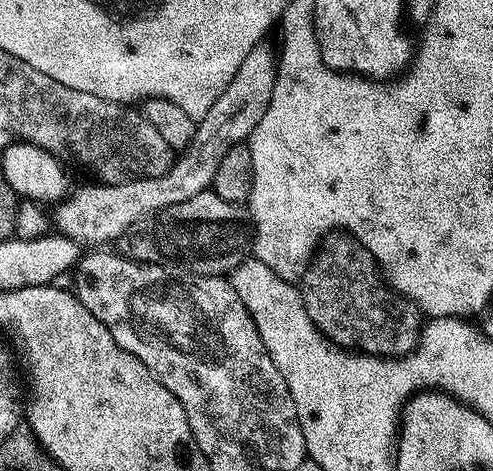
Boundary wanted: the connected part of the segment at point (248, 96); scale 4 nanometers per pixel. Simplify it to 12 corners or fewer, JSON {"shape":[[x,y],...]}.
{"shape":[[244,57],[168,173],[67,194],[52,223],[110,245],[136,221],[211,190],[228,149],[268,113],[278,58]]}

